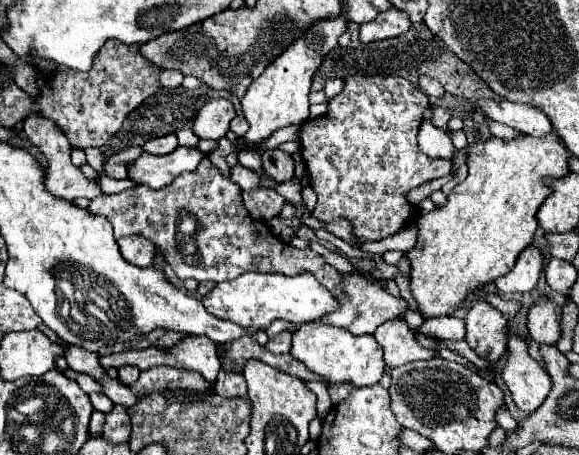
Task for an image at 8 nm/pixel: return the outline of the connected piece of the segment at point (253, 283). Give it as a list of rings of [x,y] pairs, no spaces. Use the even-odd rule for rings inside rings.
[[[245,273],[233,281],[217,283],[201,301],[213,317],[229,319],[247,331],[265,331],[275,319],[295,325],[317,321],[337,305],[335,297],[329,295],[327,289],[323,289],[323,285],[311,277],[311,273],[301,273],[299,277],[279,273]]]

